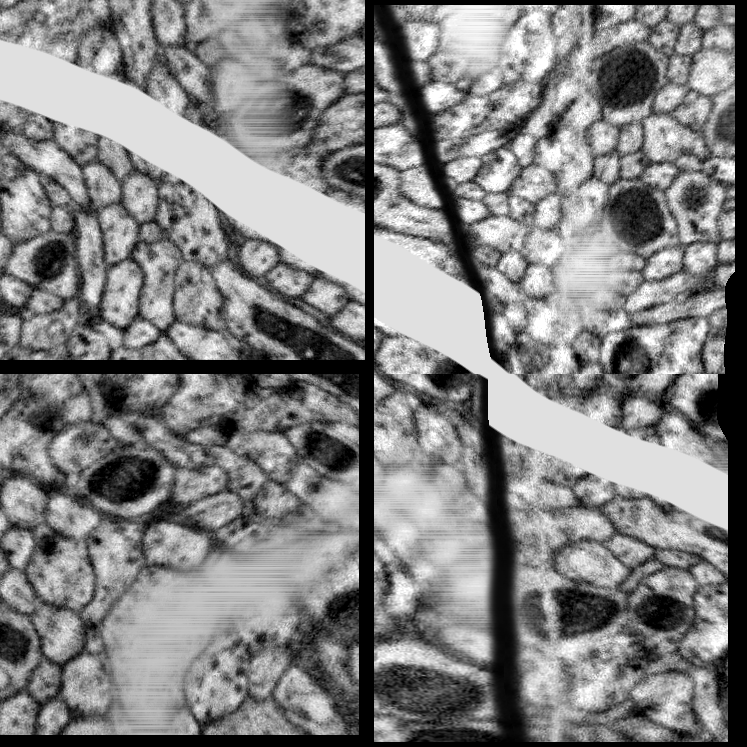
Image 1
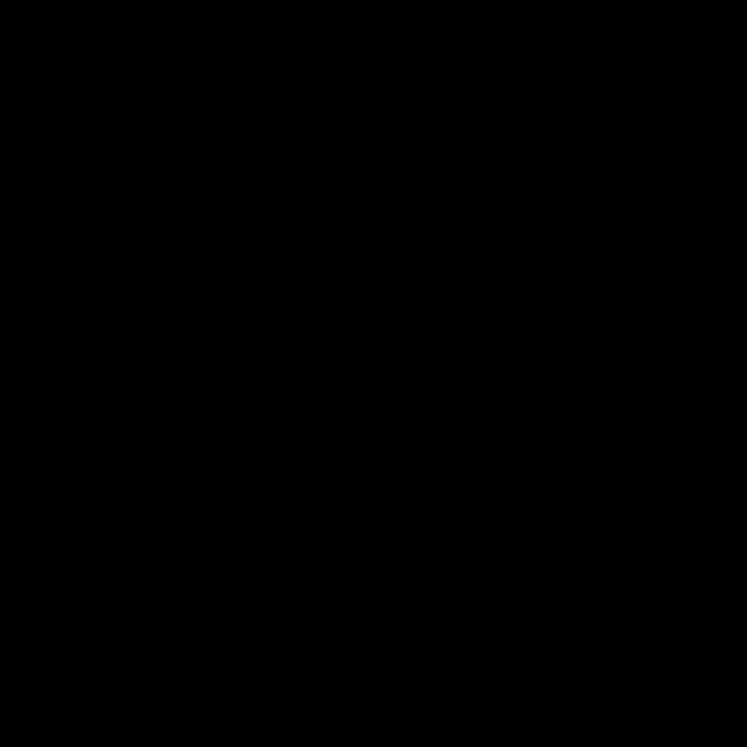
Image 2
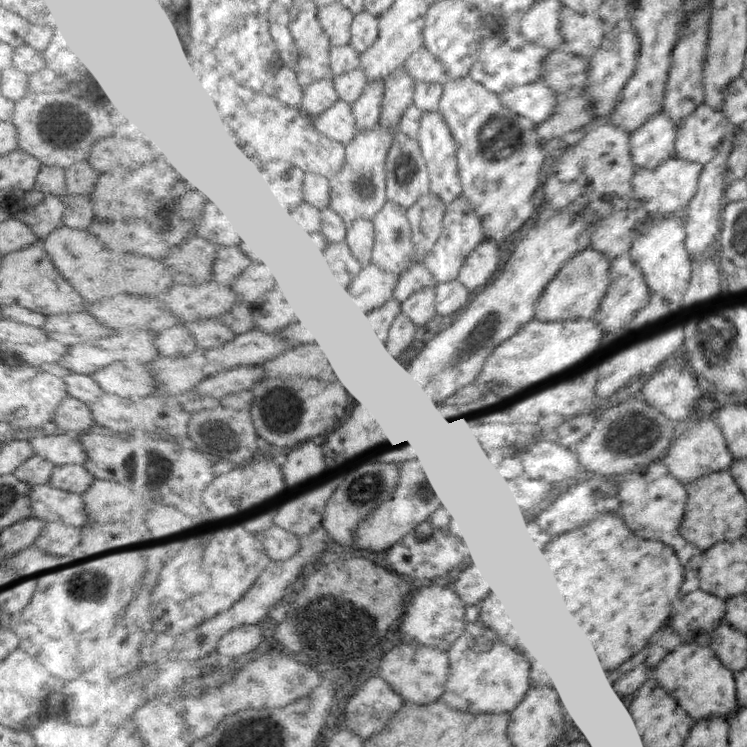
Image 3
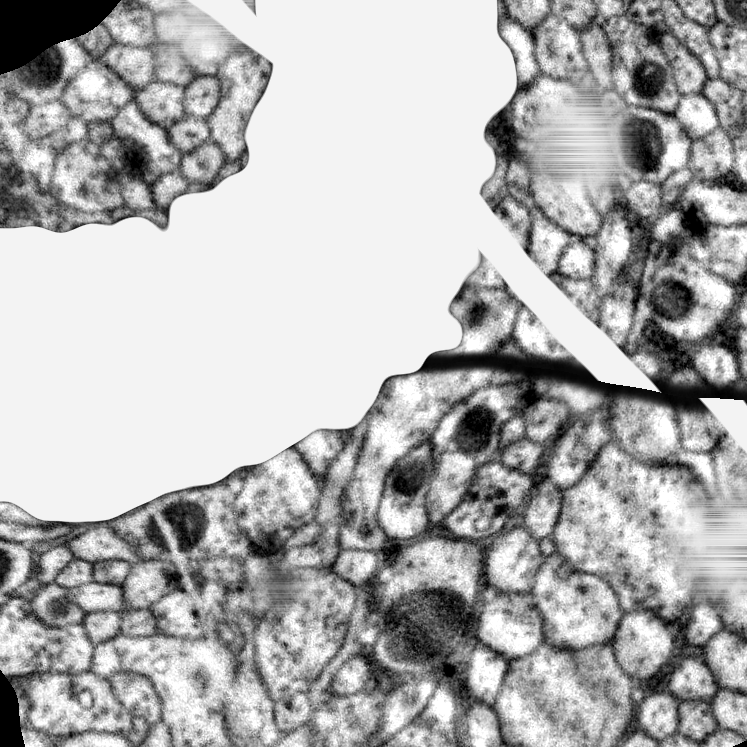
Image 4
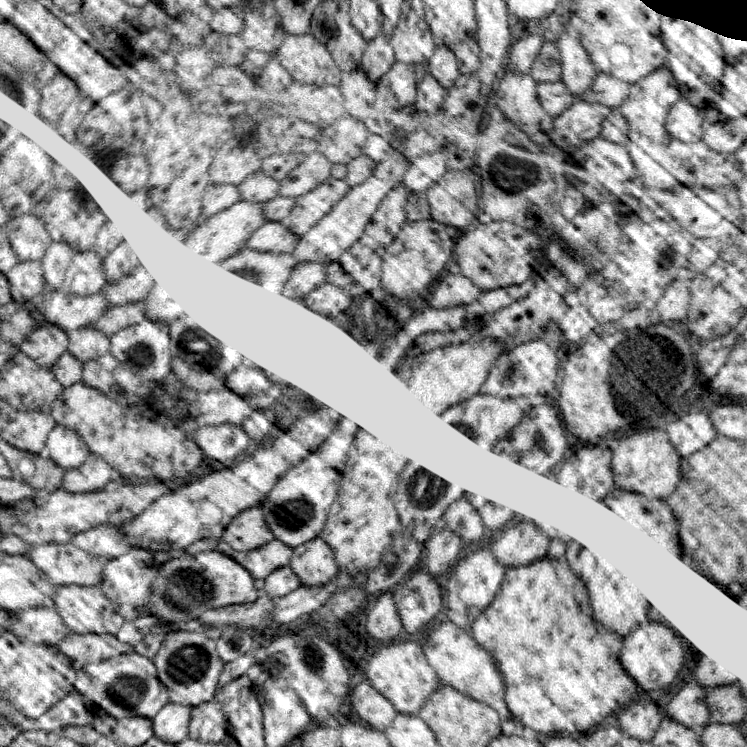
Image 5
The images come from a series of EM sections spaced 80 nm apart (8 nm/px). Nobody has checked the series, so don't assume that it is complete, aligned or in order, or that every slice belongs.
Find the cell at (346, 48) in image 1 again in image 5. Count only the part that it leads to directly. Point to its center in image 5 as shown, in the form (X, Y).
(47, 343)

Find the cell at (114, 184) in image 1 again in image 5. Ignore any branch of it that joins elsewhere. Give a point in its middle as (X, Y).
(88, 609)

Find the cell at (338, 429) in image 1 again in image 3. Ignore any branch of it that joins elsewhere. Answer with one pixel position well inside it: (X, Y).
(358, 495)

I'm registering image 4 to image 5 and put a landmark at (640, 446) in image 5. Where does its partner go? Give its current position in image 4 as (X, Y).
(491, 612)

